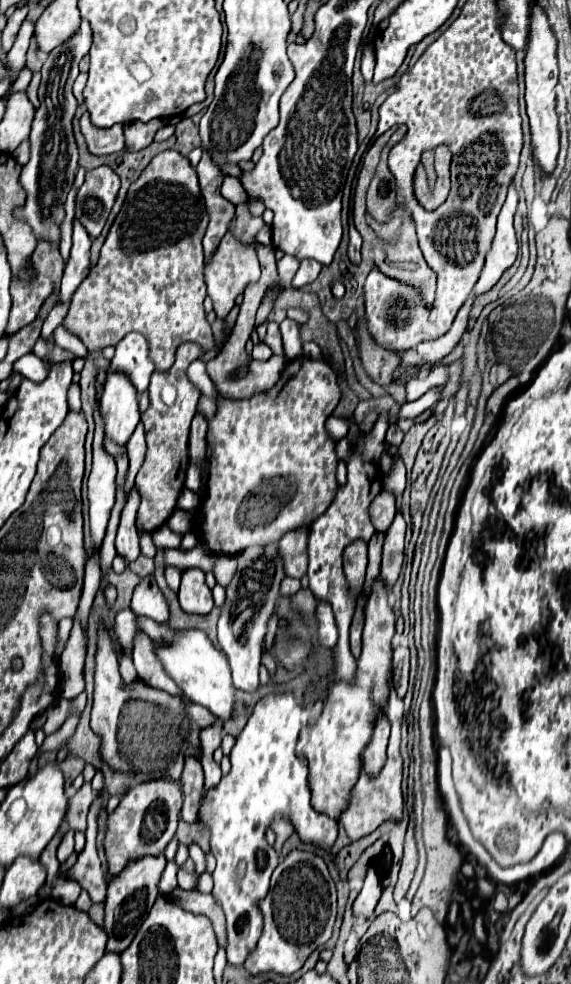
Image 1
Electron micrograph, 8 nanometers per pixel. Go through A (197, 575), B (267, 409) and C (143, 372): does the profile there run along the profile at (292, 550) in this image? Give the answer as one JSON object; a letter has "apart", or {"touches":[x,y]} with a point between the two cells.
{"A":"apart","B":{"touches":[285,533]},"C":"apart"}

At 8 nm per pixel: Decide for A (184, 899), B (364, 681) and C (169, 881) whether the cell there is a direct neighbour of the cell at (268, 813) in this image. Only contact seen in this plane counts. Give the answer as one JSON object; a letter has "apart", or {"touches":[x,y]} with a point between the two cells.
{"A":{"touches":[224,917]},"B":{"touches":[308,767]},"C":"apart"}

